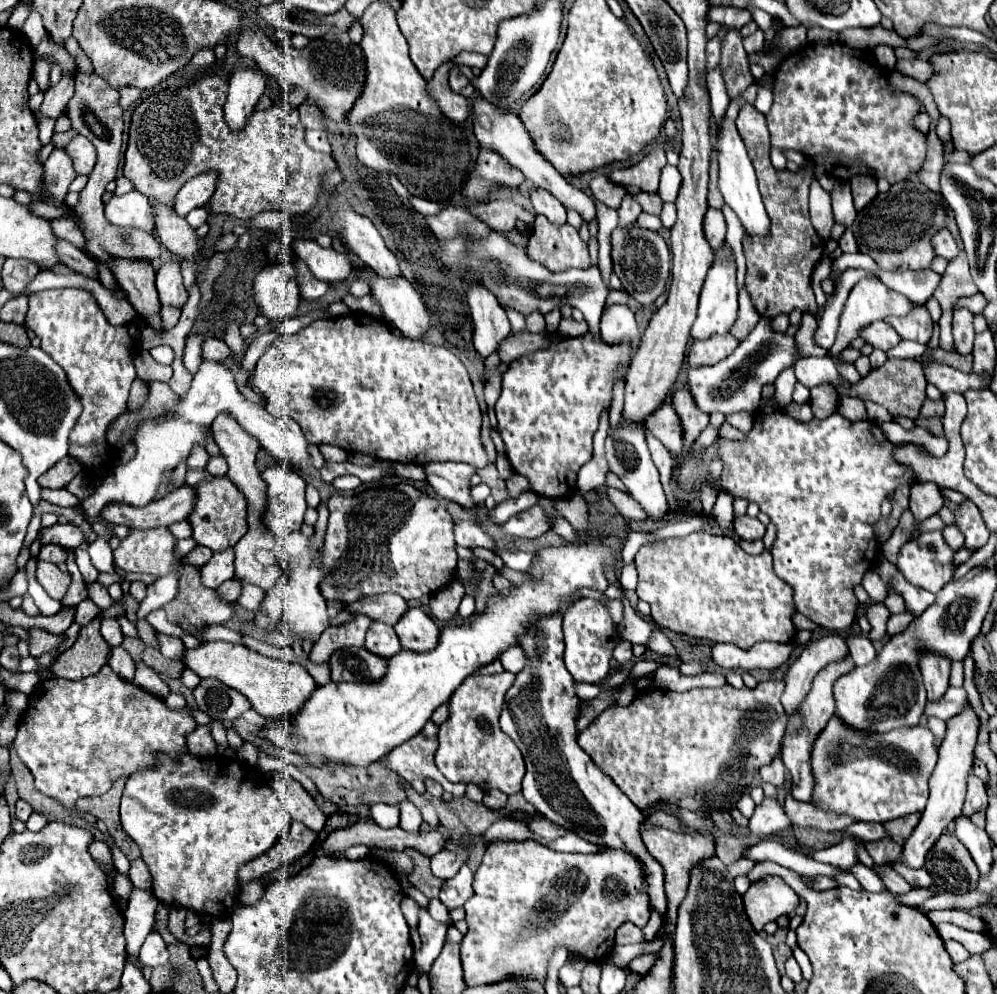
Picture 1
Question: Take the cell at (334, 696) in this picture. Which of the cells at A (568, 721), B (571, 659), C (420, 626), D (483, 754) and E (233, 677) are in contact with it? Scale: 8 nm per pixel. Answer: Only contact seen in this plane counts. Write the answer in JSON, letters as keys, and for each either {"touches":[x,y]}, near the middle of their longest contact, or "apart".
{"A":{"touches":[533,622]},"B":{"touches":[569,606]},"C":{"touches":[430,649]},"D":{"touches":[460,685]},"E":{"touches":[300,707]}}

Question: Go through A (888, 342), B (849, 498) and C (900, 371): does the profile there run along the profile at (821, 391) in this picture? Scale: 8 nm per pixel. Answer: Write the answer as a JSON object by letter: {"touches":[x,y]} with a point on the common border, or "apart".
{"A":"apart","B":{"touches":[824,418]},"C":{"touches":[836,390]}}

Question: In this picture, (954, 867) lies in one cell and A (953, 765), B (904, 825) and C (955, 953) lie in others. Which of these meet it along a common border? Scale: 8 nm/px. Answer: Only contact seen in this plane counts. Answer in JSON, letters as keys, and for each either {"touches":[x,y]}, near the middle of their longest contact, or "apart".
{"A":{"touches":[932,846]},"B":"apart","C":"apart"}

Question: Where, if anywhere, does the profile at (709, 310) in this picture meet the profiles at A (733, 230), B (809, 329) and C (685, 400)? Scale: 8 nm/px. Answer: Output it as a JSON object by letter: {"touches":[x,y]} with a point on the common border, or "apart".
{"A":{"touches":[735,265]},"B":"apart","C":"apart"}

